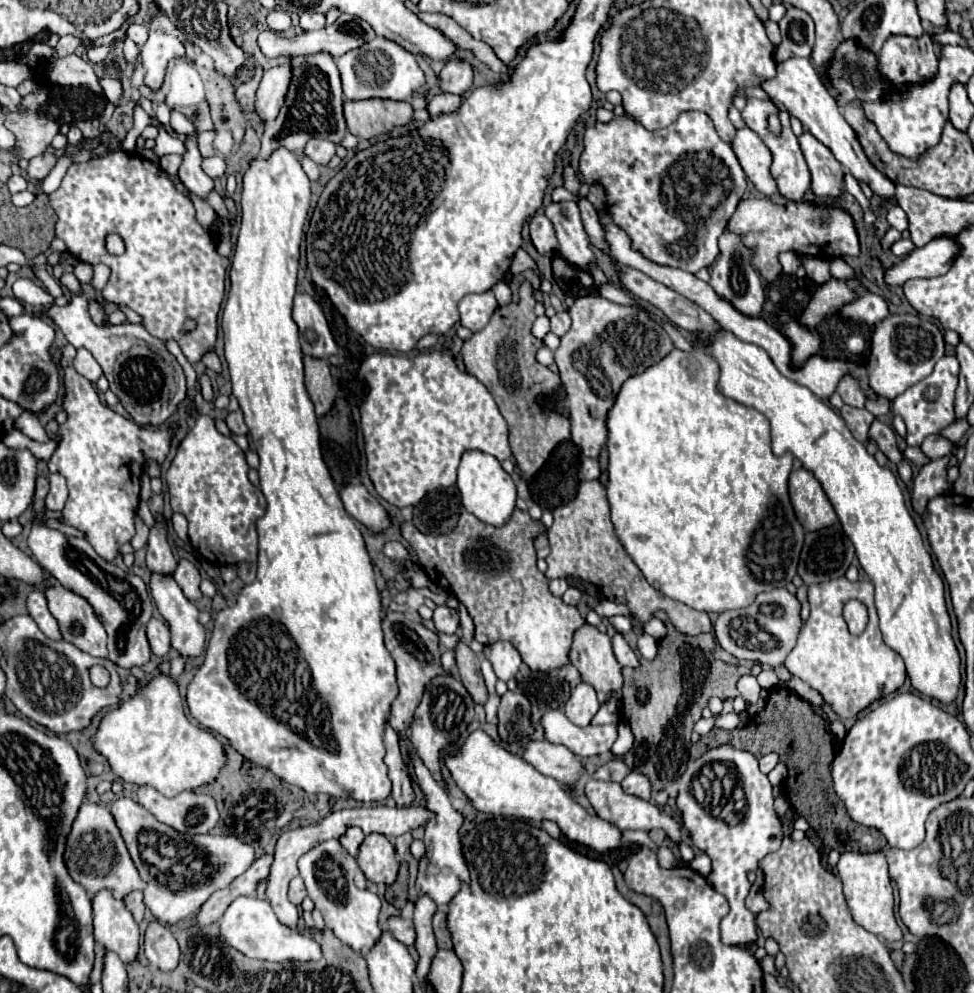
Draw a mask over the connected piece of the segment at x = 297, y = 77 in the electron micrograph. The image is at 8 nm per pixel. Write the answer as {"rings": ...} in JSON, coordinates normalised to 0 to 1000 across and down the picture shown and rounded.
{"rings":[[[323,53],[319,57],[299,57],[297,61],[299,67],[299,84],[297,84],[297,94],[293,98],[293,106],[289,108],[284,120],[280,124],[276,124],[272,128],[272,134],[268,138],[268,152],[266,158],[276,158],[280,150],[284,150],[286,146],[299,150],[299,152],[311,152],[313,144],[323,138],[323,140],[334,140],[334,142],[342,142],[346,146],[346,156],[350,160],[354,160],[356,150],[350,146],[356,126],[354,126],[354,118],[352,118],[352,94],[350,94],[350,80],[348,80],[348,69],[342,61],[342,57],[338,57],[338,53]]]}

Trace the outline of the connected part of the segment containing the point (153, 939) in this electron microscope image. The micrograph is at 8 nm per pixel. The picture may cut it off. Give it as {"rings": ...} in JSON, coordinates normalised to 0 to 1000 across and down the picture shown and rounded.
{"rings":[[[155,927],[149,938],[149,962],[163,978],[178,978],[184,968],[184,952],[174,934]]]}

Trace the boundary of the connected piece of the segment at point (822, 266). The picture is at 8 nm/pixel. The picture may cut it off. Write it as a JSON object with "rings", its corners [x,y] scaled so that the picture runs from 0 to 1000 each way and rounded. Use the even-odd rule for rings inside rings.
{"rings":[[[824,259],[824,267],[829,271],[829,279],[837,285],[847,285],[851,281],[851,263],[843,259]]]}

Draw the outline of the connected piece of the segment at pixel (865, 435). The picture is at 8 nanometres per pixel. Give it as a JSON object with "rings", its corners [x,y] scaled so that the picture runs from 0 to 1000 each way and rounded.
{"rings":[[[872,408],[863,410],[863,420],[868,424],[868,428],[872,430],[872,434],[876,436],[878,442],[882,442],[884,446],[888,446],[892,442],[892,430],[898,424],[898,420],[888,414],[888,412],[876,412]]]}

